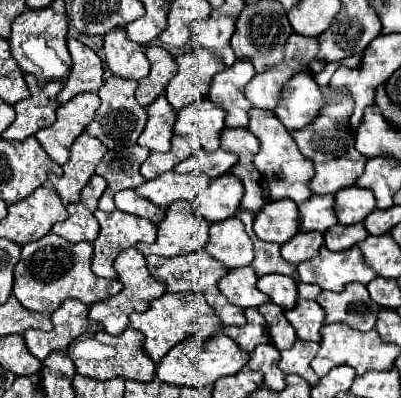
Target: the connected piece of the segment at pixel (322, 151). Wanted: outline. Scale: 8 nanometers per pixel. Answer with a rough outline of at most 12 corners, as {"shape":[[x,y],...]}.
{"shape":[[321,90],[327,104],[311,124],[291,130],[313,162],[313,194],[355,184],[367,158],[341,126],[353,112],[347,90]]}

